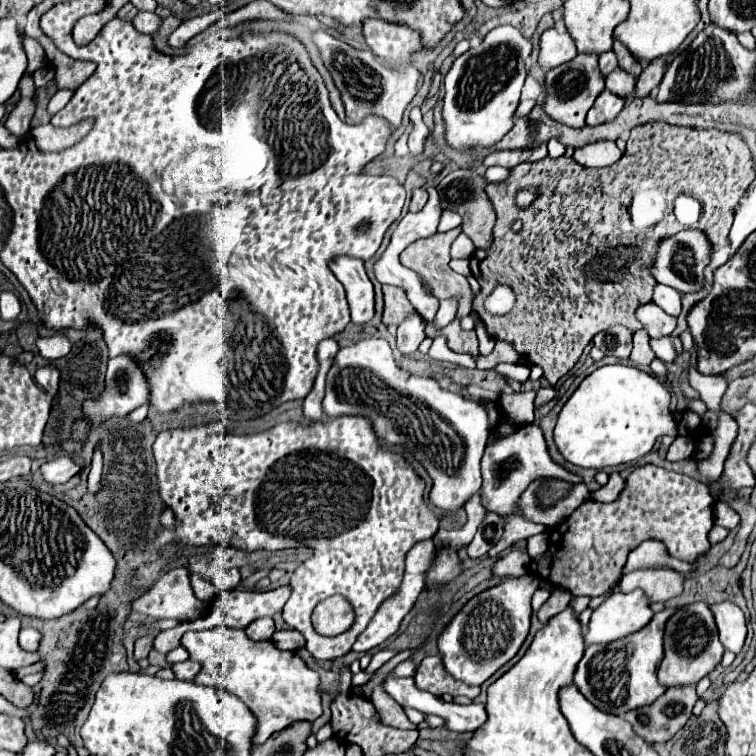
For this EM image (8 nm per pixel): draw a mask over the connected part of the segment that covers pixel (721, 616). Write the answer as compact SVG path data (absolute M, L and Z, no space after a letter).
M728 601L712 605L710 609L714 611L722 645L732 653L740 653L746 641L746 633L748 633L742 609Z

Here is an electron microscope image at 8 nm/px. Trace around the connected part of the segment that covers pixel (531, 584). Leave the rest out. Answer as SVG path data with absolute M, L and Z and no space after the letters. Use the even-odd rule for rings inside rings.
M524 573L472 597L442 629L438 635L438 651L446 671L468 685L482 685L504 663L508 663L524 643L530 629L530 599L540 587L542 579L532 573Z

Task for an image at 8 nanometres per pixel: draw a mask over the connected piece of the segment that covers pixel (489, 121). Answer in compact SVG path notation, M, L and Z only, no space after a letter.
M514 27L492 29L478 47L468 49L460 55L444 77L444 137L446 145L454 151L468 153L476 147L488 149L496 145L512 127L512 115L520 101L520 91L526 79L526 59L530 57L532 45Z

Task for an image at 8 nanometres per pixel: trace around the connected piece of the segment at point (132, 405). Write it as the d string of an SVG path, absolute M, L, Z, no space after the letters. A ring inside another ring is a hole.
M120 355L120 357L108 359L104 389L94 399L82 401L82 413L84 413L84 419L92 427L96 427L96 425L100 425L108 419L114 419L114 417L126 417L130 411L144 405L146 401L148 401L148 383L146 383L142 371L140 371L140 367L128 355Z

